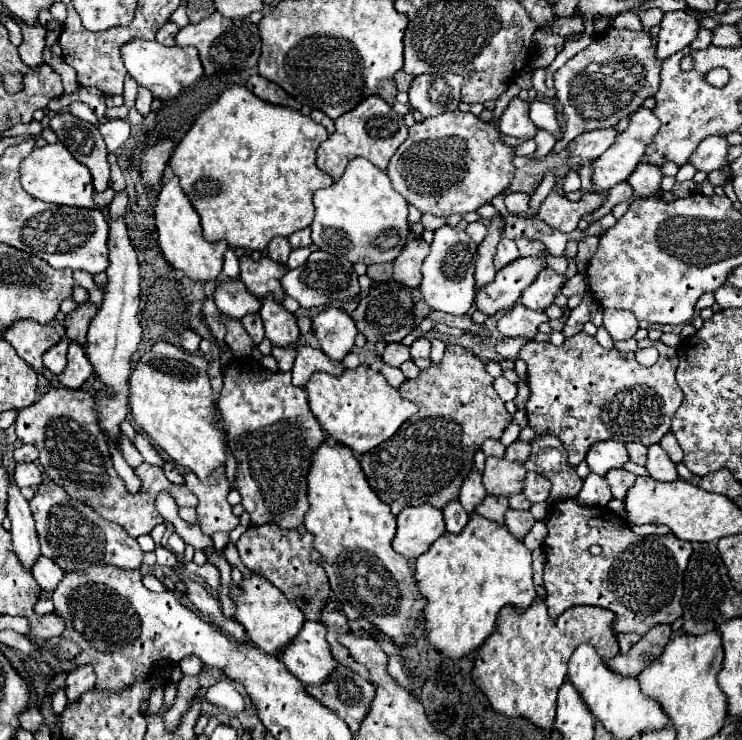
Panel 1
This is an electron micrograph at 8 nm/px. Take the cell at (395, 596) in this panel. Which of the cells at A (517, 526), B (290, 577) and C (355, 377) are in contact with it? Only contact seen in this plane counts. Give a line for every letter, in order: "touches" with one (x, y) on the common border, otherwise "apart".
A: apart
B: touches (319, 560)
C: touches (346, 445)

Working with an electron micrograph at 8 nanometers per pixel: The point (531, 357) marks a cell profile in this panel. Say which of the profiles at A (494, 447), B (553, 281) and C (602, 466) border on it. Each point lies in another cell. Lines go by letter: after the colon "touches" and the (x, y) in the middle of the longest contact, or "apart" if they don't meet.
A: apart
B: apart
C: touches (603, 440)

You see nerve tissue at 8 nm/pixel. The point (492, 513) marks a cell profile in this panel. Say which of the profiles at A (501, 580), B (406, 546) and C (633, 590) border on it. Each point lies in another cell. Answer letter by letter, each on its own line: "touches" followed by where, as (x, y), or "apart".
A: touches (488, 519)
B: apart
C: apart

